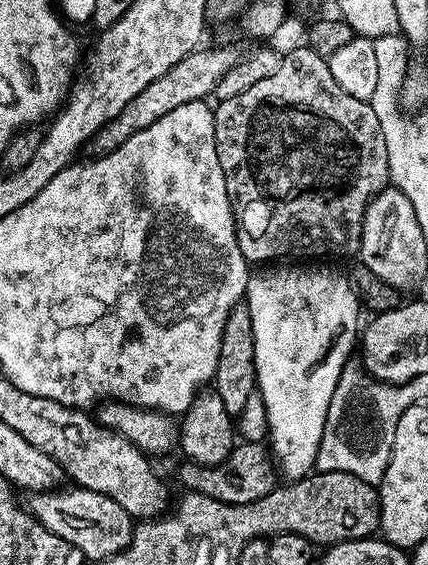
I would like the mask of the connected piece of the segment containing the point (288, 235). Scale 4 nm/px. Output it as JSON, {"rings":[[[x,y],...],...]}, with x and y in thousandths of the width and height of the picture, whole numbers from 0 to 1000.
{"rings":[[[703,83],[703,87],[689,87],[673,101],[664,99],[652,110],[647,126],[638,126],[638,133],[624,135],[619,140],[610,140],[610,147],[591,147],[591,154],[582,154],[582,161],[563,161],[563,168],[544,168],[544,175],[526,175],[512,179],[500,188],[502,195],[502,251],[507,253],[507,281],[516,288],[516,303],[526,310],[526,331],[530,333],[530,343],[540,354],[540,372],[549,382],[549,414],[558,425],[558,435],[563,444],[572,451],[572,458],[582,465],[596,465],[596,462],[624,462],[614,465],[633,465],[640,455],[661,455],[652,458],[699,458],[689,455],[755,455],[762,448],[820,448],[827,450],[839,437],[839,425],[843,423],[843,409],[848,407],[848,389],[853,388],[853,373],[857,372],[857,361],[893,338],[893,335],[907,333],[909,327],[909,274],[900,267],[900,239],[890,239],[890,218],[881,218],[881,204],[871,196],[864,179],[846,179],[843,175],[825,175],[825,168],[813,168],[787,149],[787,140],[778,140],[778,126],[769,126],[764,117],[764,103],[752,101],[745,96],[736,96],[734,90],[720,83]]]}

